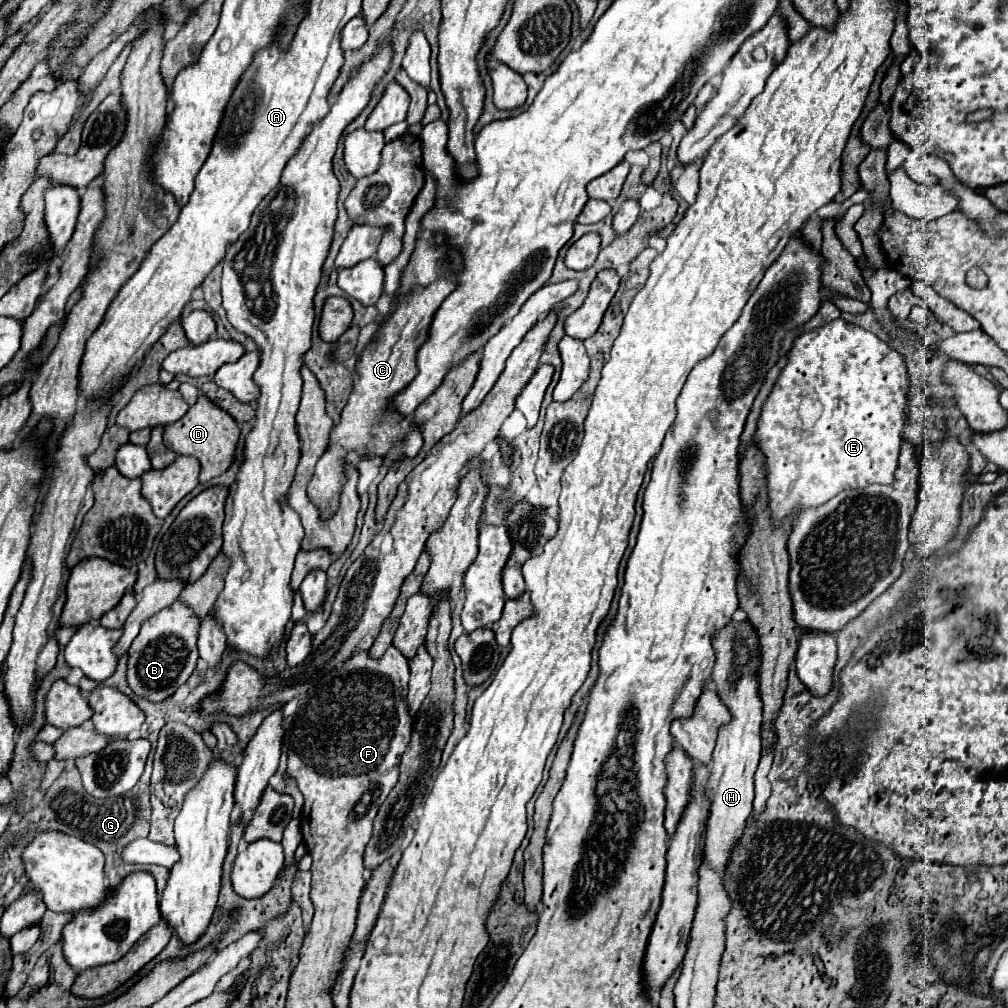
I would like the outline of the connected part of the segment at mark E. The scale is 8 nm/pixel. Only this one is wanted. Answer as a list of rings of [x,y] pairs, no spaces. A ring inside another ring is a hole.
[[[841,317],[795,337],[787,365],[781,369],[757,421],[755,443],[765,455],[771,527],[779,529],[791,515],[827,503],[841,491],[871,483],[891,483],[899,463],[909,405],[909,373],[905,357],[883,339]]]

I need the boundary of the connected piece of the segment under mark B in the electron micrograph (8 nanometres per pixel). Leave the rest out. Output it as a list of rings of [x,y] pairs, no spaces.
[[[175,601],[173,605],[161,609],[151,619],[141,625],[141,633],[129,647],[127,661],[127,681],[135,695],[145,697],[149,701],[165,701],[181,687],[189,675],[195,671],[199,653],[197,653],[197,631],[199,621],[193,611]]]

